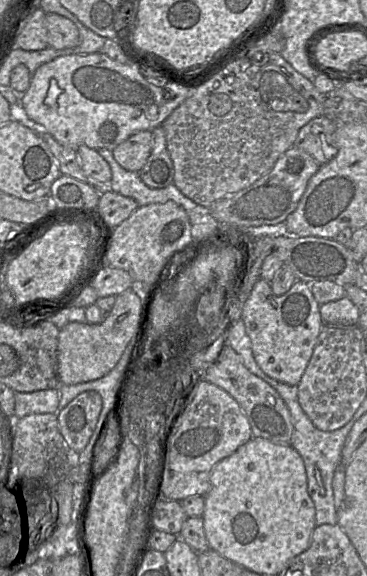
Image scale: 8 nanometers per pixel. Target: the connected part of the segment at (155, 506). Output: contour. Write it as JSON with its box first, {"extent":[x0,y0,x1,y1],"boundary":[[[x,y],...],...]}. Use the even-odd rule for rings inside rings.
{"extent":[147,498,187,535],"boundary":[[[161,498],[150,506],[147,529],[149,533],[158,530],[178,535],[187,518],[179,501]]]}

